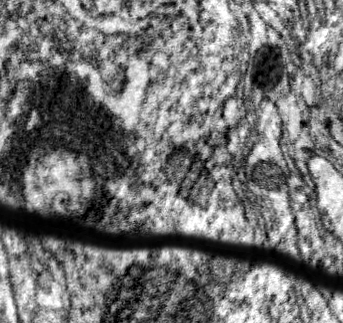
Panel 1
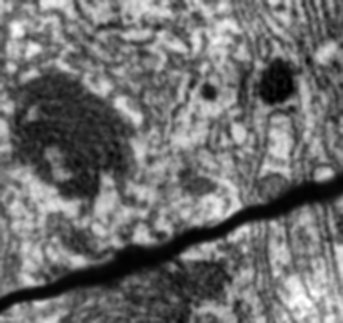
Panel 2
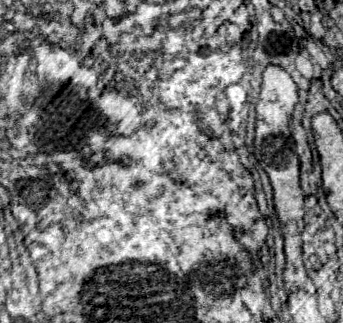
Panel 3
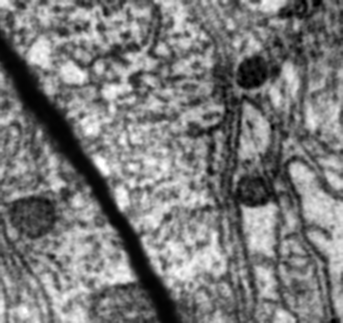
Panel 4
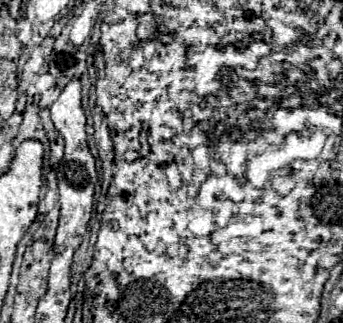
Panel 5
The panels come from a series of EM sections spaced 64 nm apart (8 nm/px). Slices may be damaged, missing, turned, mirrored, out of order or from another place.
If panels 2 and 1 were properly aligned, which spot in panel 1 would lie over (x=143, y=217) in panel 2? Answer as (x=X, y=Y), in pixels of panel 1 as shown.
(x=147, y=212)

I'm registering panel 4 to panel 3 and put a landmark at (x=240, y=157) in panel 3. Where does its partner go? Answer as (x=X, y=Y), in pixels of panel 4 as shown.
(x=210, y=189)

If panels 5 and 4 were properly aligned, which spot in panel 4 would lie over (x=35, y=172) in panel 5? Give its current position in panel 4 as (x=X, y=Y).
(x=304, y=194)

